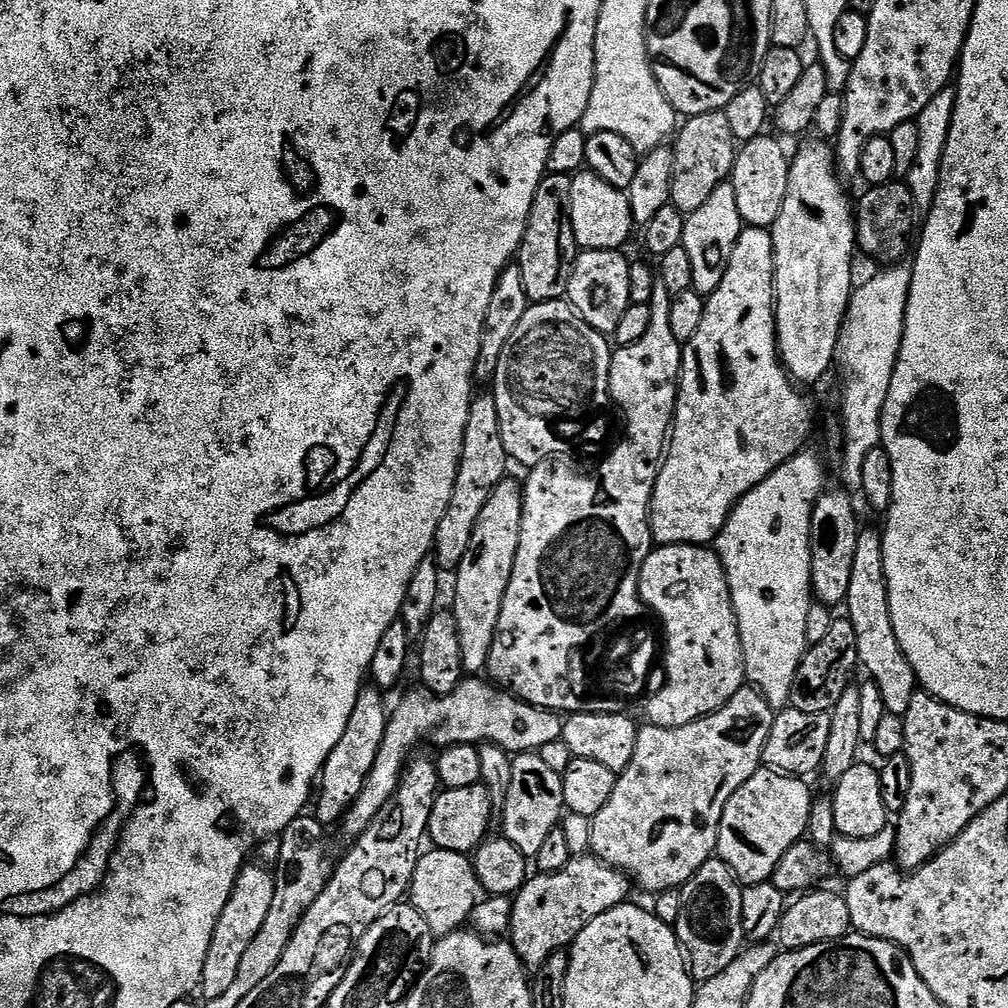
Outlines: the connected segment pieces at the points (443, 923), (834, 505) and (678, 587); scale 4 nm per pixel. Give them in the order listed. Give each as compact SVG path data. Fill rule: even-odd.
M433 848L425 851L416 862L408 898L426 920L433 937L449 936L459 931L471 919L478 899L478 885L471 859L465 853L456 851Z
M829 487L822 493L812 515L812 594L819 603L829 606L843 605L848 599L854 550L862 531L862 525L856 521L856 508L847 496L849 493L840 488Z
M699 544L653 547L642 566L640 598L658 617L663 639L668 639L668 648L666 644L662 656L664 685L647 697L647 723L663 728L686 726L716 712L734 698L739 688L745 687L744 655L730 586L724 563L711 547Z

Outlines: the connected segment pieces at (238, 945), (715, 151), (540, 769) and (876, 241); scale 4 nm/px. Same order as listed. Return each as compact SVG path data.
M245 863L244 869L238 874L234 890L226 902L226 910L222 910L218 926L214 926L214 934L210 938L210 950L206 950L206 962L202 966L198 985L198 992L201 992L204 1000L219 998L234 982L238 966L242 962L242 954L246 954L250 942L254 942L254 934L262 930L266 914L270 914L270 902L274 902L276 877L267 867L252 863Z
M723 110L707 112L697 116L689 116L679 125L675 133L674 178L672 179L671 204L685 214L698 210L706 198L718 190L732 175L732 167L736 165L738 141L730 134L730 122Z
M517 753L511 764L510 786L504 795L502 811L502 834L522 851L524 856L534 858L550 831L563 817L562 775L549 769L539 753Z
M904 182L874 184L864 191L868 192L862 193L860 201L857 199L854 204L857 249L863 255L865 252L870 259L877 260L880 266L901 263L907 257L904 256L907 252L909 255L918 232L918 209L914 202L914 194Z

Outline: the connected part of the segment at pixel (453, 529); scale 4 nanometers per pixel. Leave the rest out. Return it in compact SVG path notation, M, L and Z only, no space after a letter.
M492 394L477 395L470 406L460 465L454 478L454 494L450 494L450 506L446 506L446 514L442 514L442 522L438 522L436 531L434 557L441 569L454 570L462 558L466 558L466 550L470 550L470 534L474 534L474 522L478 522L478 514L482 514L482 506L486 506L492 491L505 479L508 464L510 457L498 426L496 397Z

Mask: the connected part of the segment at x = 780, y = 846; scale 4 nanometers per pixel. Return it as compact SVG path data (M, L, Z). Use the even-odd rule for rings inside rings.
M761 770L753 774L732 795L730 802L726 802L726 810L722 810L715 855L723 860L725 866L735 874L741 885L769 883L778 862L782 862L782 854L786 854L790 846L805 839L814 792L804 784L807 783L798 776L789 776L775 770Z

